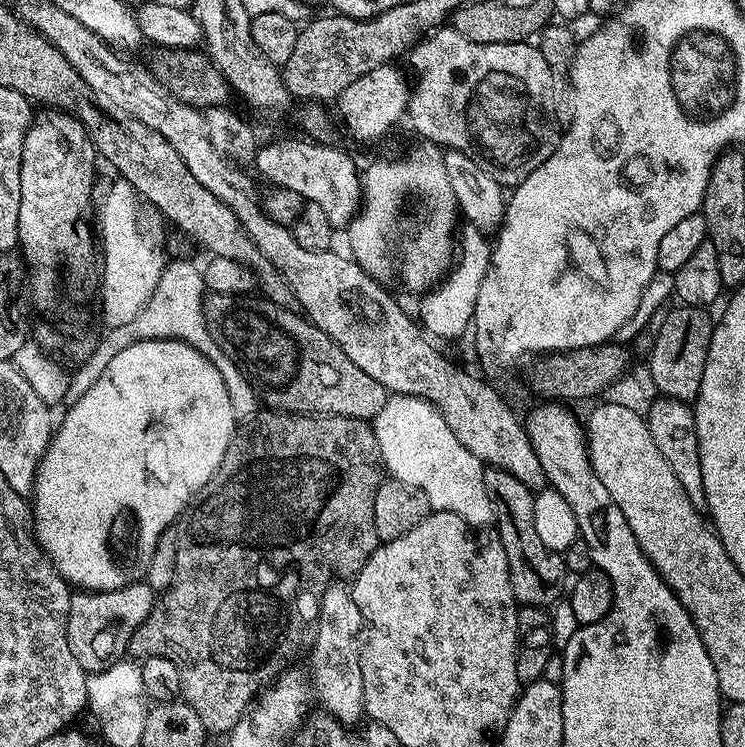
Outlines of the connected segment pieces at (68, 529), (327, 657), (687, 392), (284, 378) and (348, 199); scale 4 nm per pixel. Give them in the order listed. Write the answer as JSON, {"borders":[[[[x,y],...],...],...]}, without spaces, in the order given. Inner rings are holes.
{"borders":[[[[138,341],[115,354],[98,382],[94,382],[94,386],[90,387],[82,398],[78,398],[67,411],[69,412],[65,414],[64,421],[61,424],[59,421],[58,427],[53,431],[52,441],[40,457],[40,465],[36,467],[36,487],[30,493],[35,538],[40,543],[40,549],[48,553],[58,574],[62,574],[62,578],[67,580],[73,589],[85,592],[118,590],[124,586],[124,580],[128,580],[128,576],[134,577],[137,582],[143,581],[148,569],[144,560],[150,560],[154,555],[154,546],[158,546],[160,535],[179,521],[181,512],[196,497],[198,490],[202,490],[202,486],[210,482],[230,446],[233,432],[238,427],[238,414],[230,406],[226,382],[208,357],[204,357],[194,346],[184,341]],[[108,548],[132,548],[132,572],[128,572],[128,564],[124,564],[124,560],[116,560],[116,556],[112,556]]],[[[334,582],[328,585],[320,598],[319,618],[314,625],[312,650],[314,670],[310,672],[313,689],[321,700],[325,713],[345,726],[354,726],[364,716],[362,670],[359,637],[363,628],[357,603],[347,585]]],[[[676,306],[676,309],[665,318],[660,324],[660,329],[656,332],[656,337],[652,340],[652,353],[648,356],[648,376],[647,379],[650,381],[651,387],[656,388],[661,397],[667,398],[669,400],[682,400],[685,402],[695,401],[696,395],[700,392],[700,387],[702,386],[702,374],[706,370],[706,358],[708,357],[708,351],[710,350],[710,342],[712,341],[712,330],[714,327],[713,317],[708,317],[709,313],[703,308],[690,308],[687,306]]],[[[211,293],[204,301],[205,321],[210,334],[232,363],[240,368],[245,381],[265,400],[267,407],[282,412],[301,414],[323,414],[325,416],[349,416],[355,420],[375,420],[376,415],[386,406],[389,393],[382,382],[374,382],[370,374],[358,370],[341,348],[326,333],[318,330],[312,321],[299,311],[279,308],[274,302],[257,298],[255,295],[223,296]]],[[[308,138],[300,140],[284,140],[281,144],[268,144],[257,147],[254,168],[257,168],[269,181],[269,185],[286,190],[294,190],[302,194],[309,204],[322,206],[326,218],[332,223],[333,229],[340,230],[352,223],[362,203],[362,189],[360,186],[361,173],[356,172],[356,164],[340,148],[327,148],[324,142],[313,142]]]]}

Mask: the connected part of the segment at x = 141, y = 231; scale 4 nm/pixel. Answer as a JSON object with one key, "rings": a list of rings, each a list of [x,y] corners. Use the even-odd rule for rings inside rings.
{"rings":[[[116,178],[113,181],[98,196],[98,240],[102,245],[102,283],[99,285],[98,308],[100,306],[104,311],[104,324],[108,328],[121,326],[138,317],[139,312],[150,302],[166,265],[160,213],[151,204],[141,200],[125,180]]]}

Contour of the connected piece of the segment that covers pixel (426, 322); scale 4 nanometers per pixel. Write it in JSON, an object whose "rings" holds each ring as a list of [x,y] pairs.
{"rings":[[[466,224],[461,227],[456,246],[456,259],[449,272],[419,299],[421,300],[419,323],[435,339],[458,338],[471,327],[482,278],[488,275],[491,264],[491,243],[483,234],[486,235],[477,225]]]}

